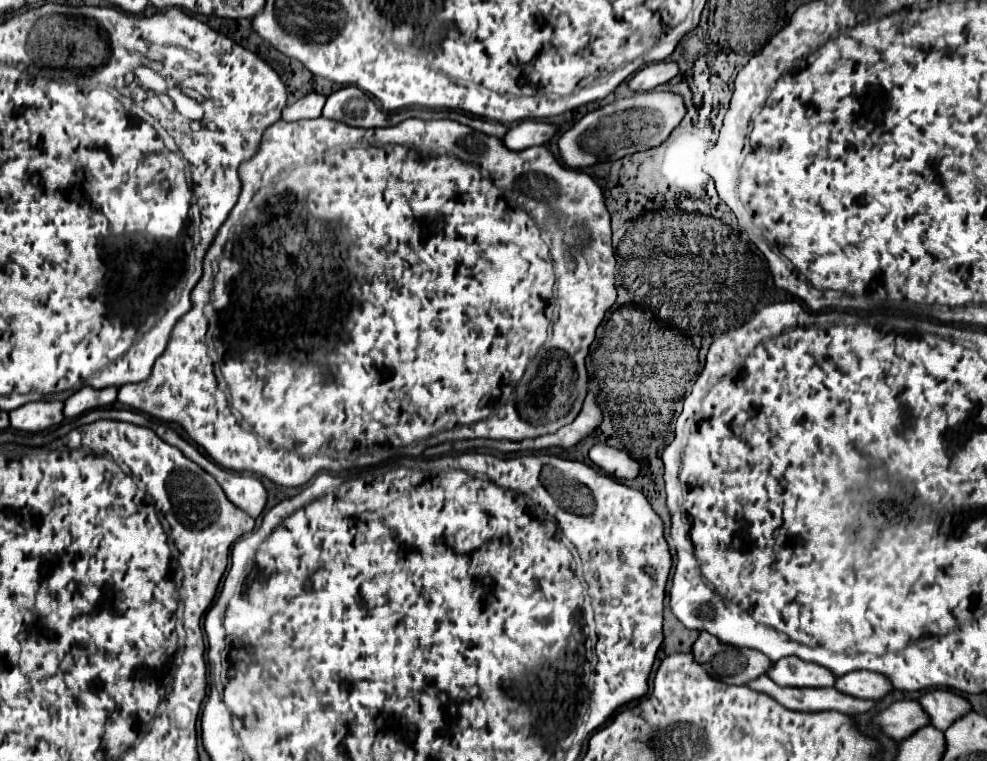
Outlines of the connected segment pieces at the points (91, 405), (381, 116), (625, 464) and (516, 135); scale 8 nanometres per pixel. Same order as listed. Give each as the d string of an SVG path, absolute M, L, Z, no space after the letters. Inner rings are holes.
M90 386L80 388L76 394L72 394L64 402L64 416L74 418L74 416L80 416L88 410L110 406L116 400L116 392L118 392L116 388L102 388L102 390L94 390Z
M346 86L338 92L332 92L326 100L322 116L362 128L378 128L390 124L388 114L376 110L374 100L356 86Z
M594 444L588 452L590 460L600 468L604 470L606 474L622 480L622 478L636 478L638 472L640 472L640 464L628 456L624 450L616 450L616 448L610 448L606 444Z
M520 122L508 128L506 136L502 138L504 146L508 150L526 150L532 146L540 146L546 144L552 136L556 134L556 126L554 124L546 124L546 122Z

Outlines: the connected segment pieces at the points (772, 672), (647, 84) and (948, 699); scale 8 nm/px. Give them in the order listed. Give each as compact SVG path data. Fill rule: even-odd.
M786 656L774 662L766 674L780 686L798 686L798 688L834 686L834 680L836 680L836 676L828 668L822 668L820 664L804 662L796 656Z
M658 62L658 64L650 64L638 70L628 82L628 86L634 92L648 92L670 82L676 74L678 74L678 66L674 62Z
M930 690L918 702L938 730L946 730L954 720L970 712L970 702L950 690Z

